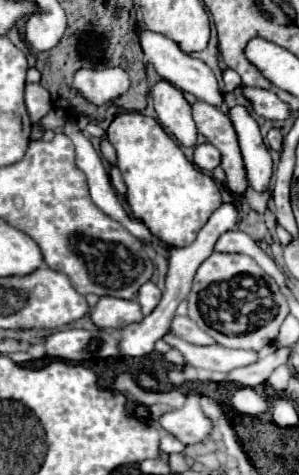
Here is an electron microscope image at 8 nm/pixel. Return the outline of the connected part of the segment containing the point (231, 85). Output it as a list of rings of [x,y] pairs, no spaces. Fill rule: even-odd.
[[[224,69],[224,83],[226,83],[226,87],[222,89],[222,93],[226,93],[226,91],[232,91],[232,89],[236,89],[236,87],[240,87],[242,85],[242,81],[240,81],[240,75],[234,71],[234,69]]]

